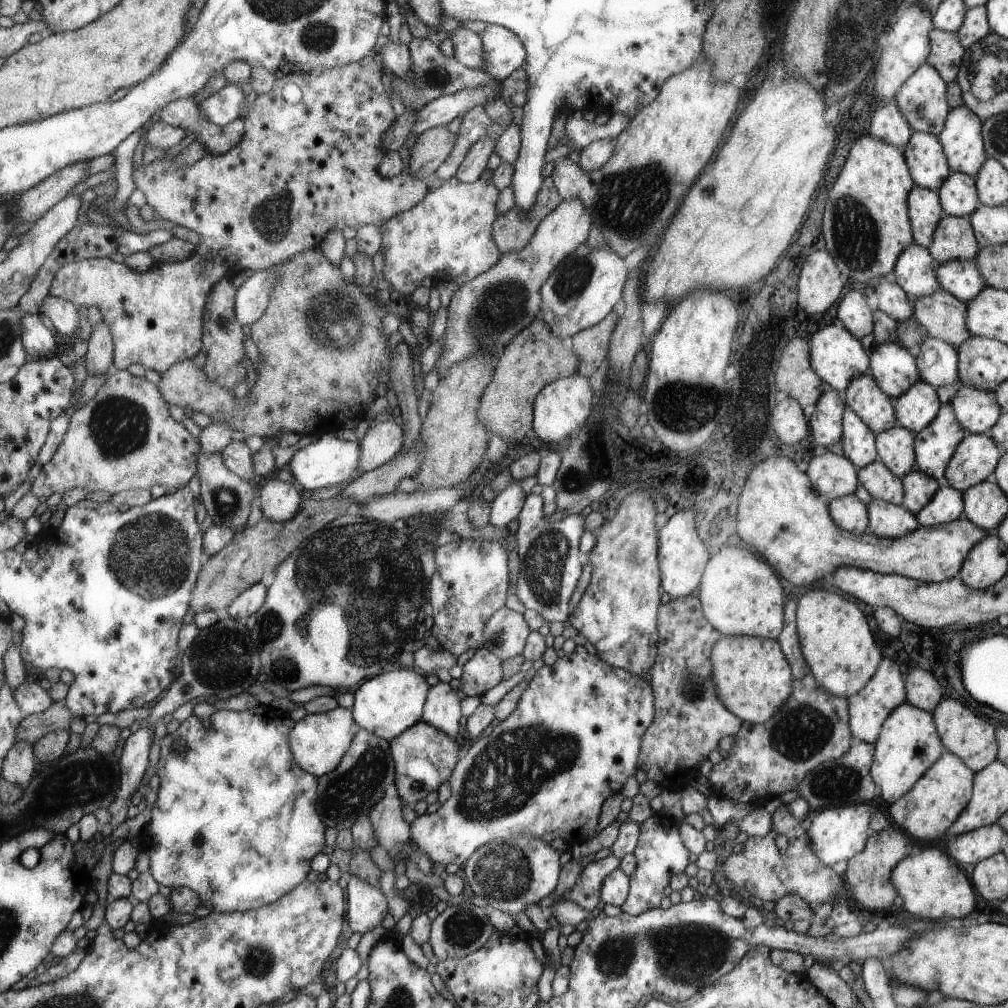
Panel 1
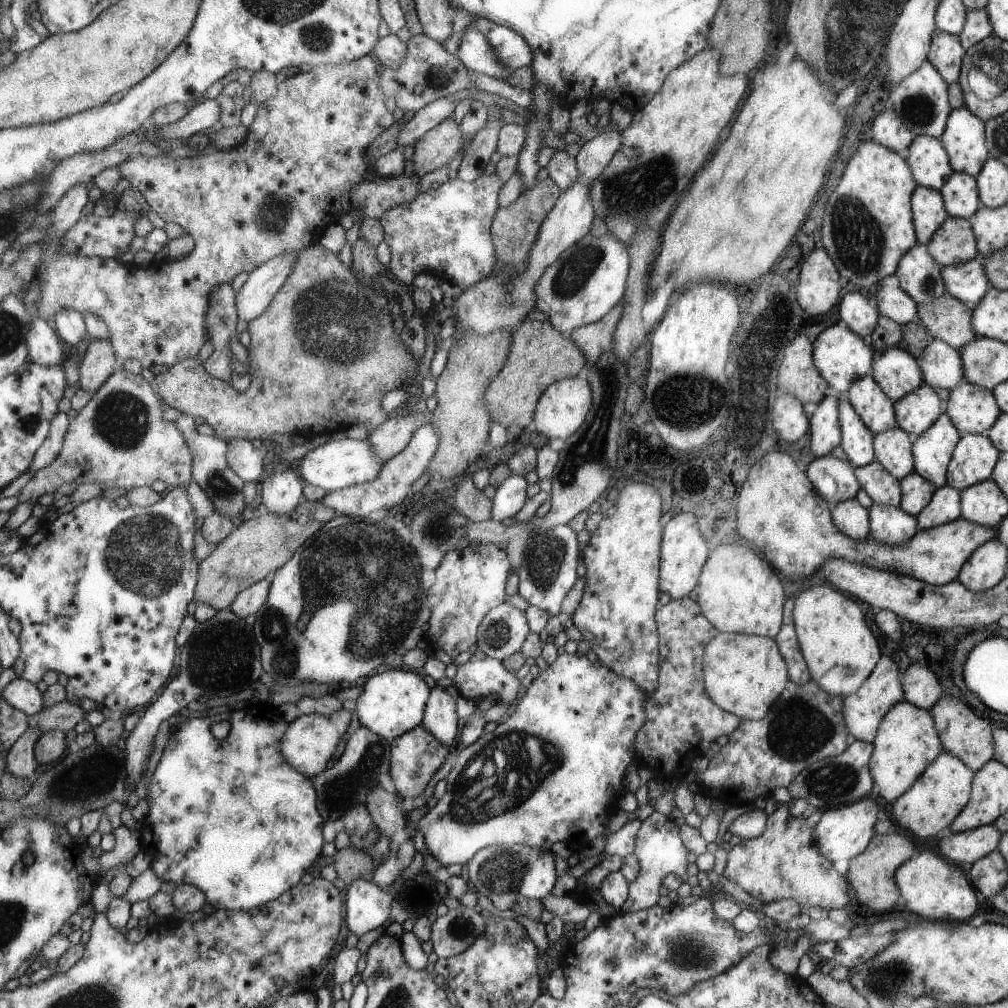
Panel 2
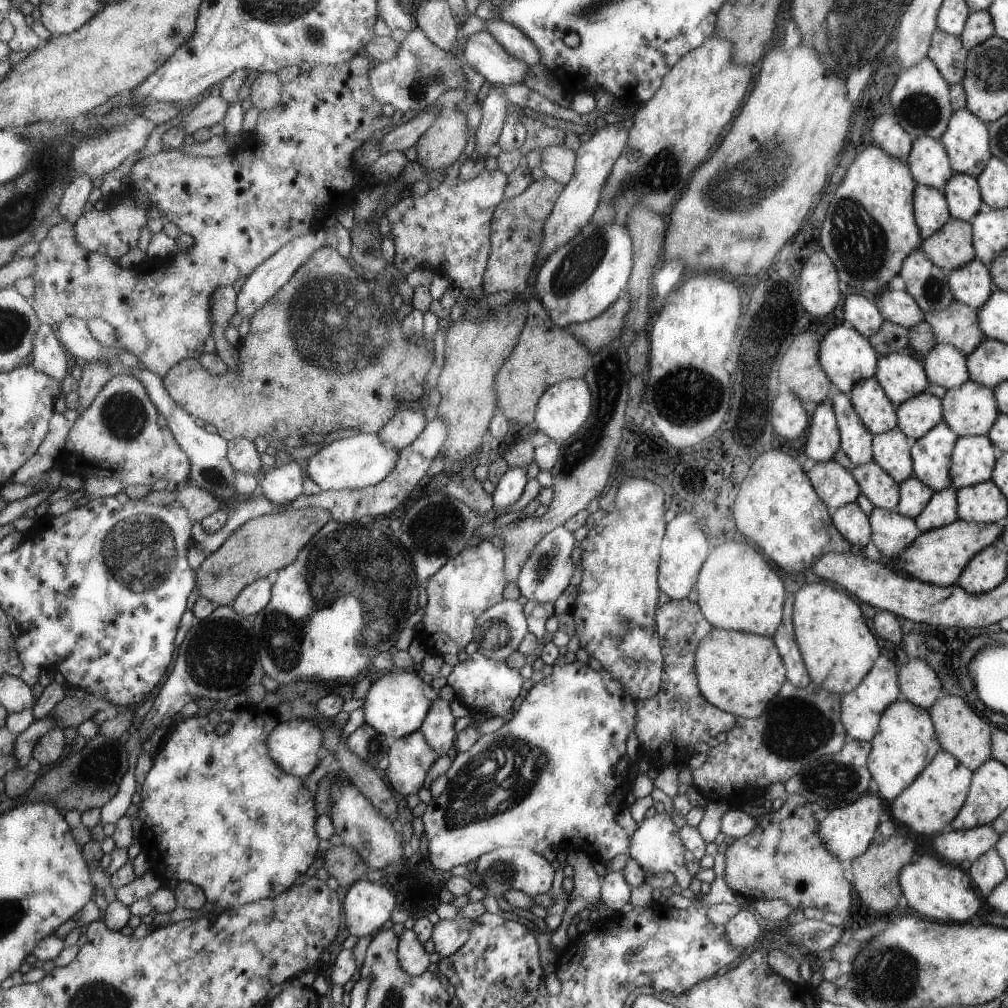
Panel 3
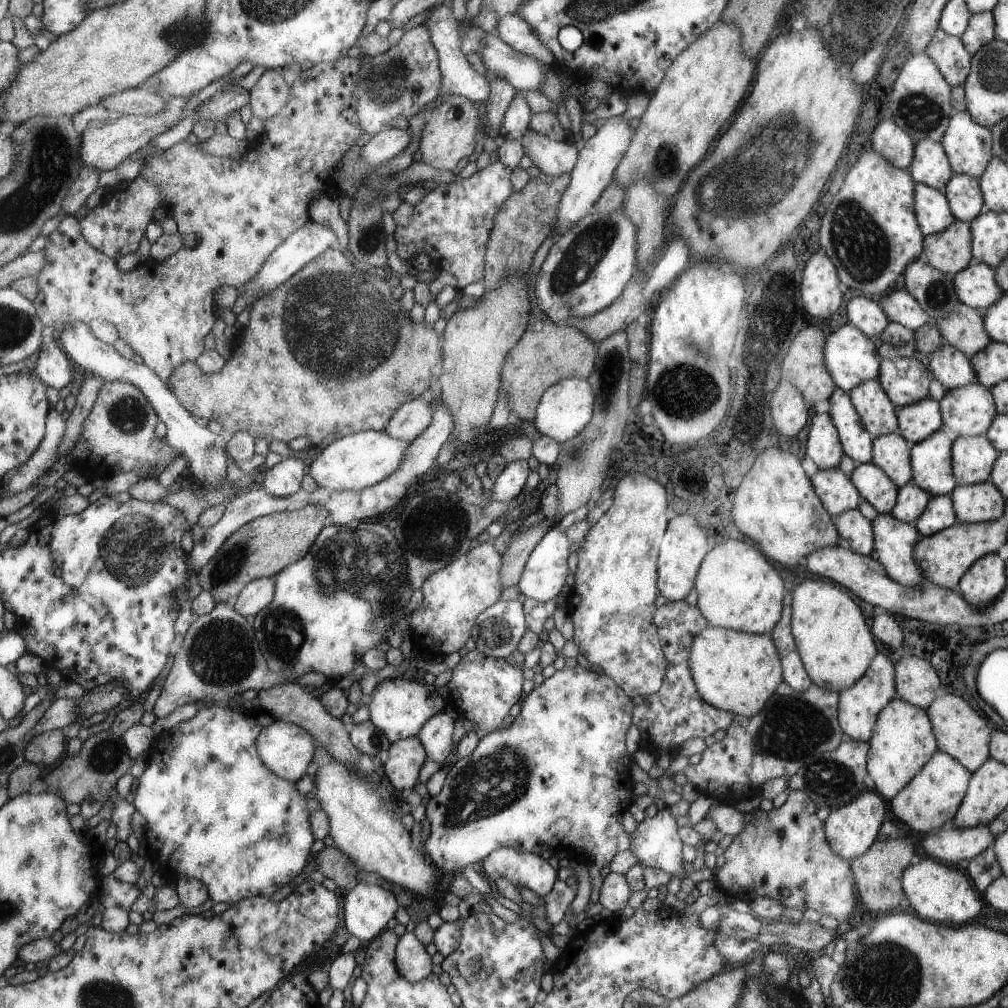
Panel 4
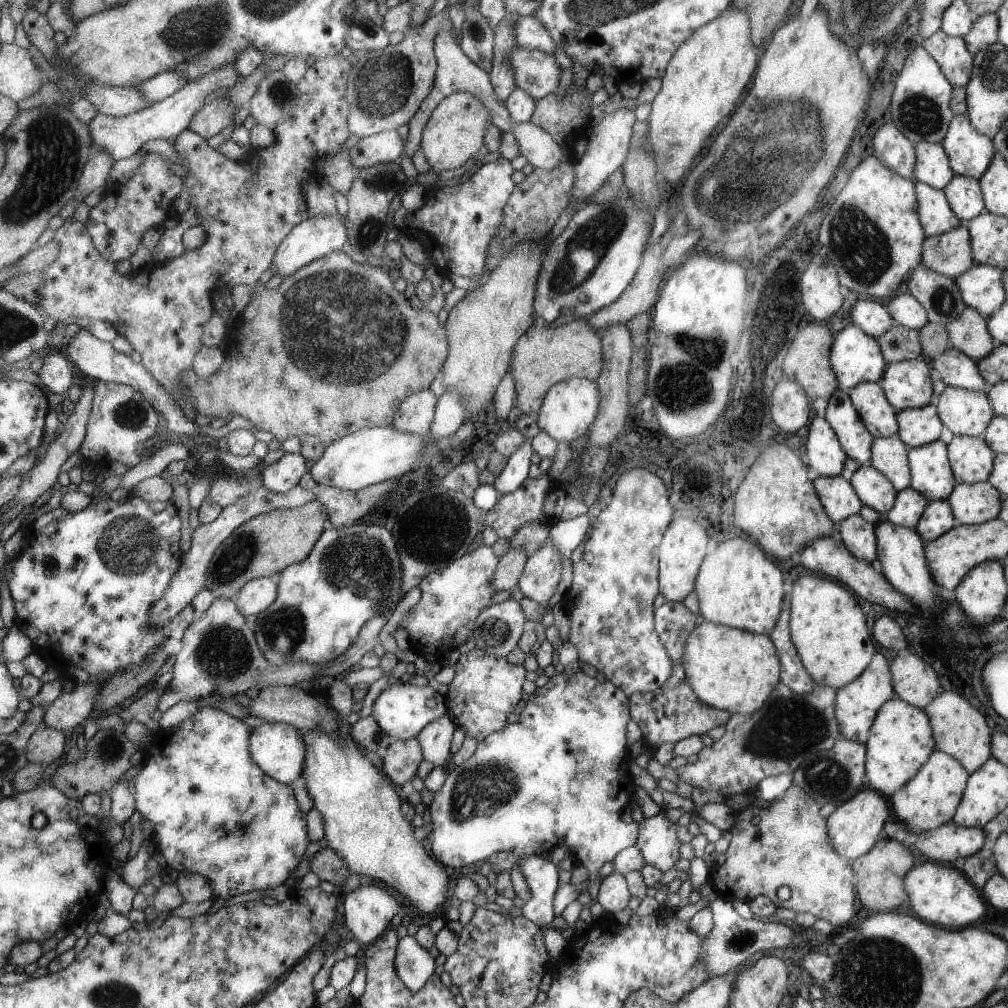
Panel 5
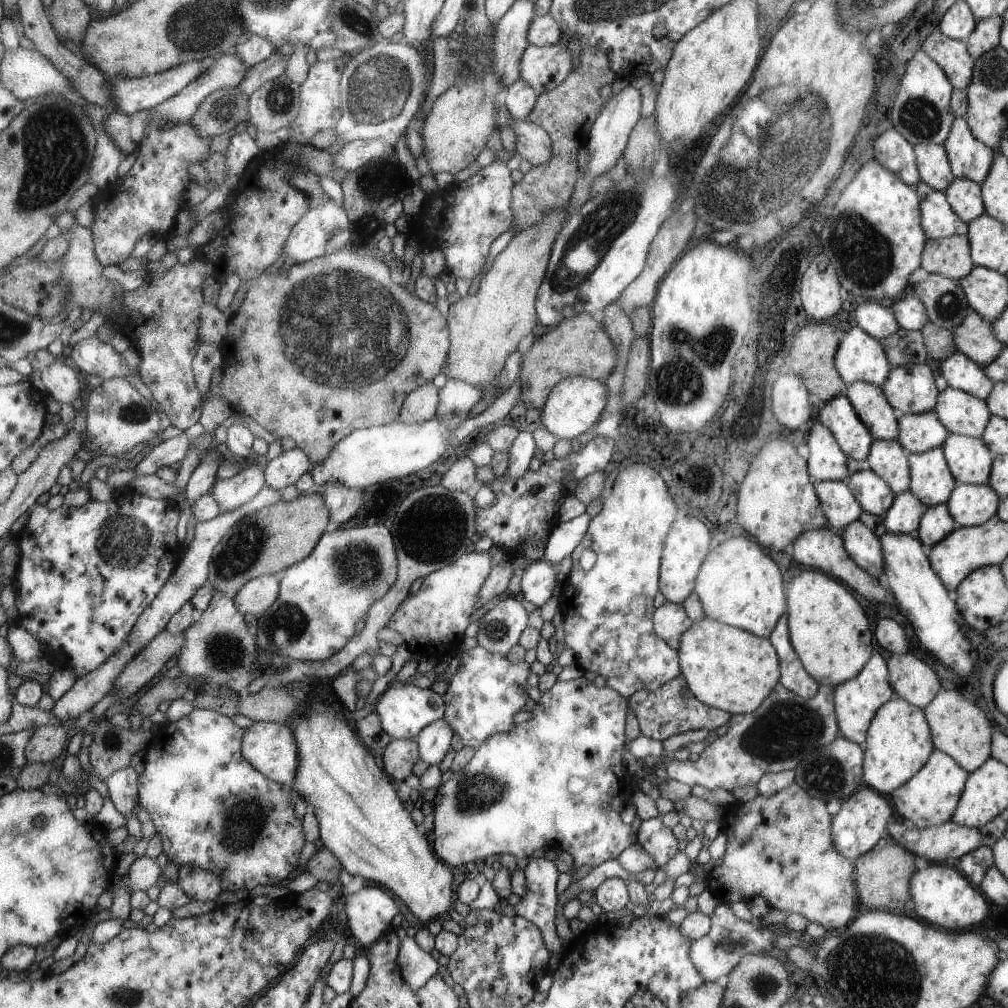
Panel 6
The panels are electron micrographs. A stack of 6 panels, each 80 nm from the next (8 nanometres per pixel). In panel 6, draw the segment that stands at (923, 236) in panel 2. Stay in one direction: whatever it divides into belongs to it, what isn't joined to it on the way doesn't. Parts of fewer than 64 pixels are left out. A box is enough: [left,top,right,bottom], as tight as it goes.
[914,182,968,239]

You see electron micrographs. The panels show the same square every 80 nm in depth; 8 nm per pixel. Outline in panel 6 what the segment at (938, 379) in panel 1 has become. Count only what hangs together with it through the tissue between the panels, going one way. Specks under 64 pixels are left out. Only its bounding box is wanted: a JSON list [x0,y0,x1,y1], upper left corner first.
[940,350,995,399]

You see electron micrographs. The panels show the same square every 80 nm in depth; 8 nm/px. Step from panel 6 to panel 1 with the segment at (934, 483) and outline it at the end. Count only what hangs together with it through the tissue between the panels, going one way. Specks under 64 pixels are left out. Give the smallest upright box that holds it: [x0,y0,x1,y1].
[916,403,967,486]

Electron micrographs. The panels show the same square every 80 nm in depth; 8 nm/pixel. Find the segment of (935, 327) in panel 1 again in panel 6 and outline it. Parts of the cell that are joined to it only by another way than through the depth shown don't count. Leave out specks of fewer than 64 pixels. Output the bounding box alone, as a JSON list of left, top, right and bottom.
[950,308,1003,368]

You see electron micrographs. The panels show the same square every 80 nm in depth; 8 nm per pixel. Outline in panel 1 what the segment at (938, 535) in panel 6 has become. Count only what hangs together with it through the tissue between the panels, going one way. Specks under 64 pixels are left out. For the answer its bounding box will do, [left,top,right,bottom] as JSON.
[916,486,964,526]

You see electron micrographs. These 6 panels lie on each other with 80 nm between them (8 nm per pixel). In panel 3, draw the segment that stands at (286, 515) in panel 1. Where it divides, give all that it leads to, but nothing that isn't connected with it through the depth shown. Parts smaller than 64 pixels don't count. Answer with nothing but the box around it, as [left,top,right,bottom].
[258,460,303,507]

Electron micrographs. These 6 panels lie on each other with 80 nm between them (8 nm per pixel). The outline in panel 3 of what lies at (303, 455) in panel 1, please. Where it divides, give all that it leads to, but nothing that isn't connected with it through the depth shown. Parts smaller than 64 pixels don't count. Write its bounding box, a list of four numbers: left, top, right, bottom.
[305,433,398,491]

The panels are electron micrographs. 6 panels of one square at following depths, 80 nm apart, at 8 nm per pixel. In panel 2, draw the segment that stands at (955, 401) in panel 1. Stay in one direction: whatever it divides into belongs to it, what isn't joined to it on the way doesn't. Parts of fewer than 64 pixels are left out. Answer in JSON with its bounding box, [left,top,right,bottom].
[945,380,1001,436]

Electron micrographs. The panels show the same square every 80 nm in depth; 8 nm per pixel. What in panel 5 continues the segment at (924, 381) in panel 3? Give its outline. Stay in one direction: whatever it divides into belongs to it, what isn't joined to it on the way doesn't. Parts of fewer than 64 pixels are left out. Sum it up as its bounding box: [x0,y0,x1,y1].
[879,359,933,411]

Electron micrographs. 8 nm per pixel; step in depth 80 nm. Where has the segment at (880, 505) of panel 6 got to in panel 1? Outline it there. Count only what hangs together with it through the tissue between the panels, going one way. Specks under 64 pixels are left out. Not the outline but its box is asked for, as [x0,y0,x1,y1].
[857,460,904,505]

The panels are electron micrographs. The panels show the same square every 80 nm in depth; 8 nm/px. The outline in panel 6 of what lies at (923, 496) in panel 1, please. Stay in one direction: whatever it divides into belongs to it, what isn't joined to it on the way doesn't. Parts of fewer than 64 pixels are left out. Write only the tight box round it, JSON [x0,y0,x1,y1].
[882,490,924,534]

